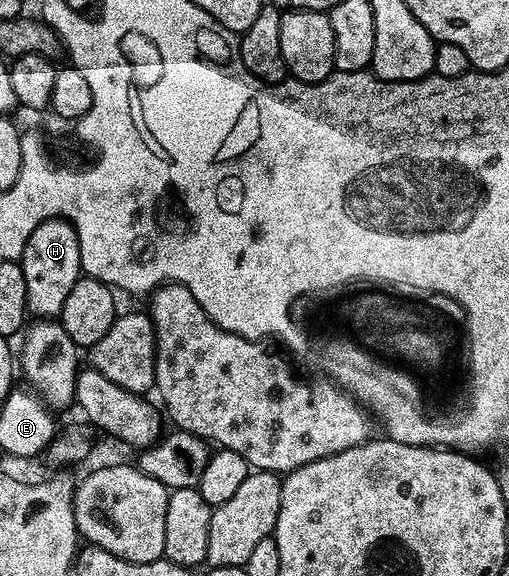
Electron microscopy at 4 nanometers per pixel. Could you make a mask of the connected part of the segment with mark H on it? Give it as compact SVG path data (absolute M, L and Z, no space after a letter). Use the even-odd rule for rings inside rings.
M49 218L27 240L20 256L23 276L27 280L27 304L29 314L41 320L53 320L60 315L63 303L83 275L79 236L75 228L64 218Z

